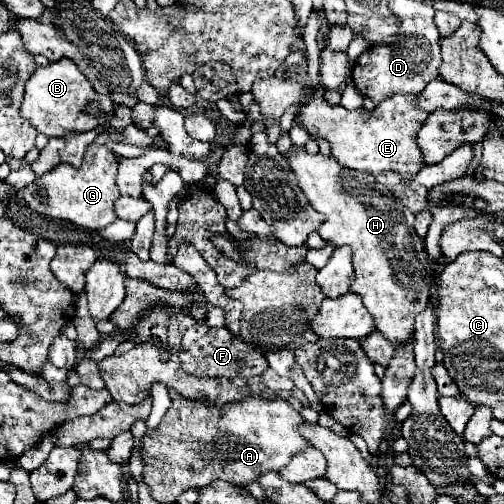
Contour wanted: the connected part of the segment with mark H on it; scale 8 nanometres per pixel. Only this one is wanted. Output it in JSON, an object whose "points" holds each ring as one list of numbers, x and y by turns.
{"points":[[292,149,288,155,284,155,300,183,300,189,308,197,310,205,326,215,326,221,320,225,318,233,322,239,332,243,334,247,350,245,354,251,354,273,356,279,350,285,350,293,356,293,362,297,364,307,374,317,374,327,394,345,404,345,414,339,414,319,418,313,422,313,430,299,430,285,434,279,434,261,428,257,424,239,416,235,414,231,414,215,380,183,374,181,370,175,360,175,358,171,350,171,346,167,340,167,336,159,324,157,322,153,310,155,304,149]]}

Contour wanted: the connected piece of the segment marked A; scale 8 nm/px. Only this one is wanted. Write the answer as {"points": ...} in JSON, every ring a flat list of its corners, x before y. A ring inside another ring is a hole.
{"points":[[168,389,168,395,172,399,172,405,166,411,162,423,156,429,148,429,140,443,140,459,144,461,142,479,150,487,150,493,158,503,176,501,180,493,200,487,200,483,210,483,212,479,222,479,246,487,264,473,278,471,288,463,288,459,292,459,292,455,296,455,296,451,302,451,310,445,298,431,304,419,284,399,246,397,242,401,224,403,222,407,218,407,204,401,192,401,174,389]]}

